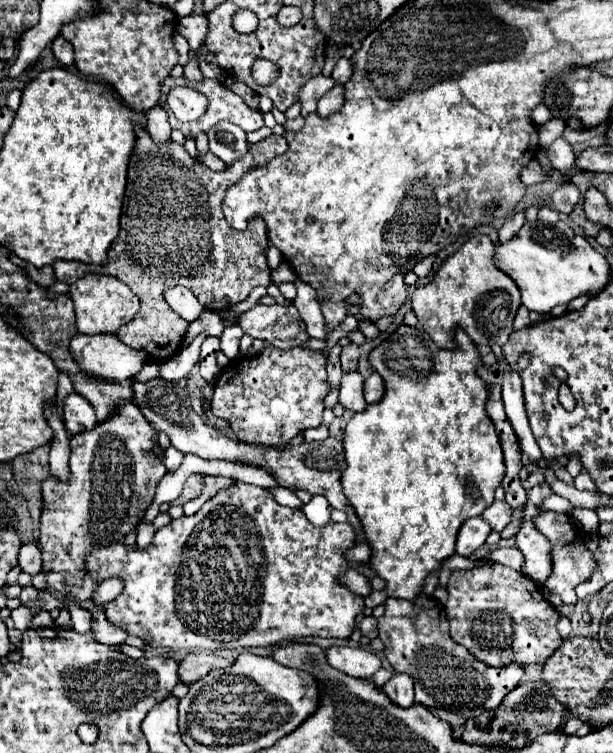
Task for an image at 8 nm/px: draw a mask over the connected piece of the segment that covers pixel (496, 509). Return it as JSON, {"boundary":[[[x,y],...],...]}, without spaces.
{"boundary":[[[498,500],[492,506],[488,506],[486,512],[482,512],[482,518],[496,532],[502,532],[506,528],[506,524],[510,522],[510,516],[512,516],[512,508],[506,502],[498,502]]]}

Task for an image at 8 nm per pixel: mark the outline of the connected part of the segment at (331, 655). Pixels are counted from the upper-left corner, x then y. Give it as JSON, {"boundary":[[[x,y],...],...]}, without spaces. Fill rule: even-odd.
{"boundary":[[[332,646],[326,650],[328,664],[348,676],[354,678],[372,678],[376,670],[380,670],[382,662],[380,658],[362,648],[350,648],[350,646]]]}

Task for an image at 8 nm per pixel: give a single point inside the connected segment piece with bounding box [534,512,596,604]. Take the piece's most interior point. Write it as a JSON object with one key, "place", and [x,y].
{"place":[572,563]}

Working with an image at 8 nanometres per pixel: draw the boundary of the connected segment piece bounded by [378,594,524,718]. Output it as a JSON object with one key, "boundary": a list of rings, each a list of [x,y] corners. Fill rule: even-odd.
{"boundary":[[[418,594],[414,602],[388,598],[384,608],[384,614],[378,618],[378,638],[384,642],[384,656],[396,672],[414,678],[416,702],[428,708],[448,708],[464,718],[472,718],[482,710],[498,708],[502,698],[520,684],[524,674],[520,664],[504,668],[486,666],[450,638],[444,606],[436,598],[426,594]]]}

